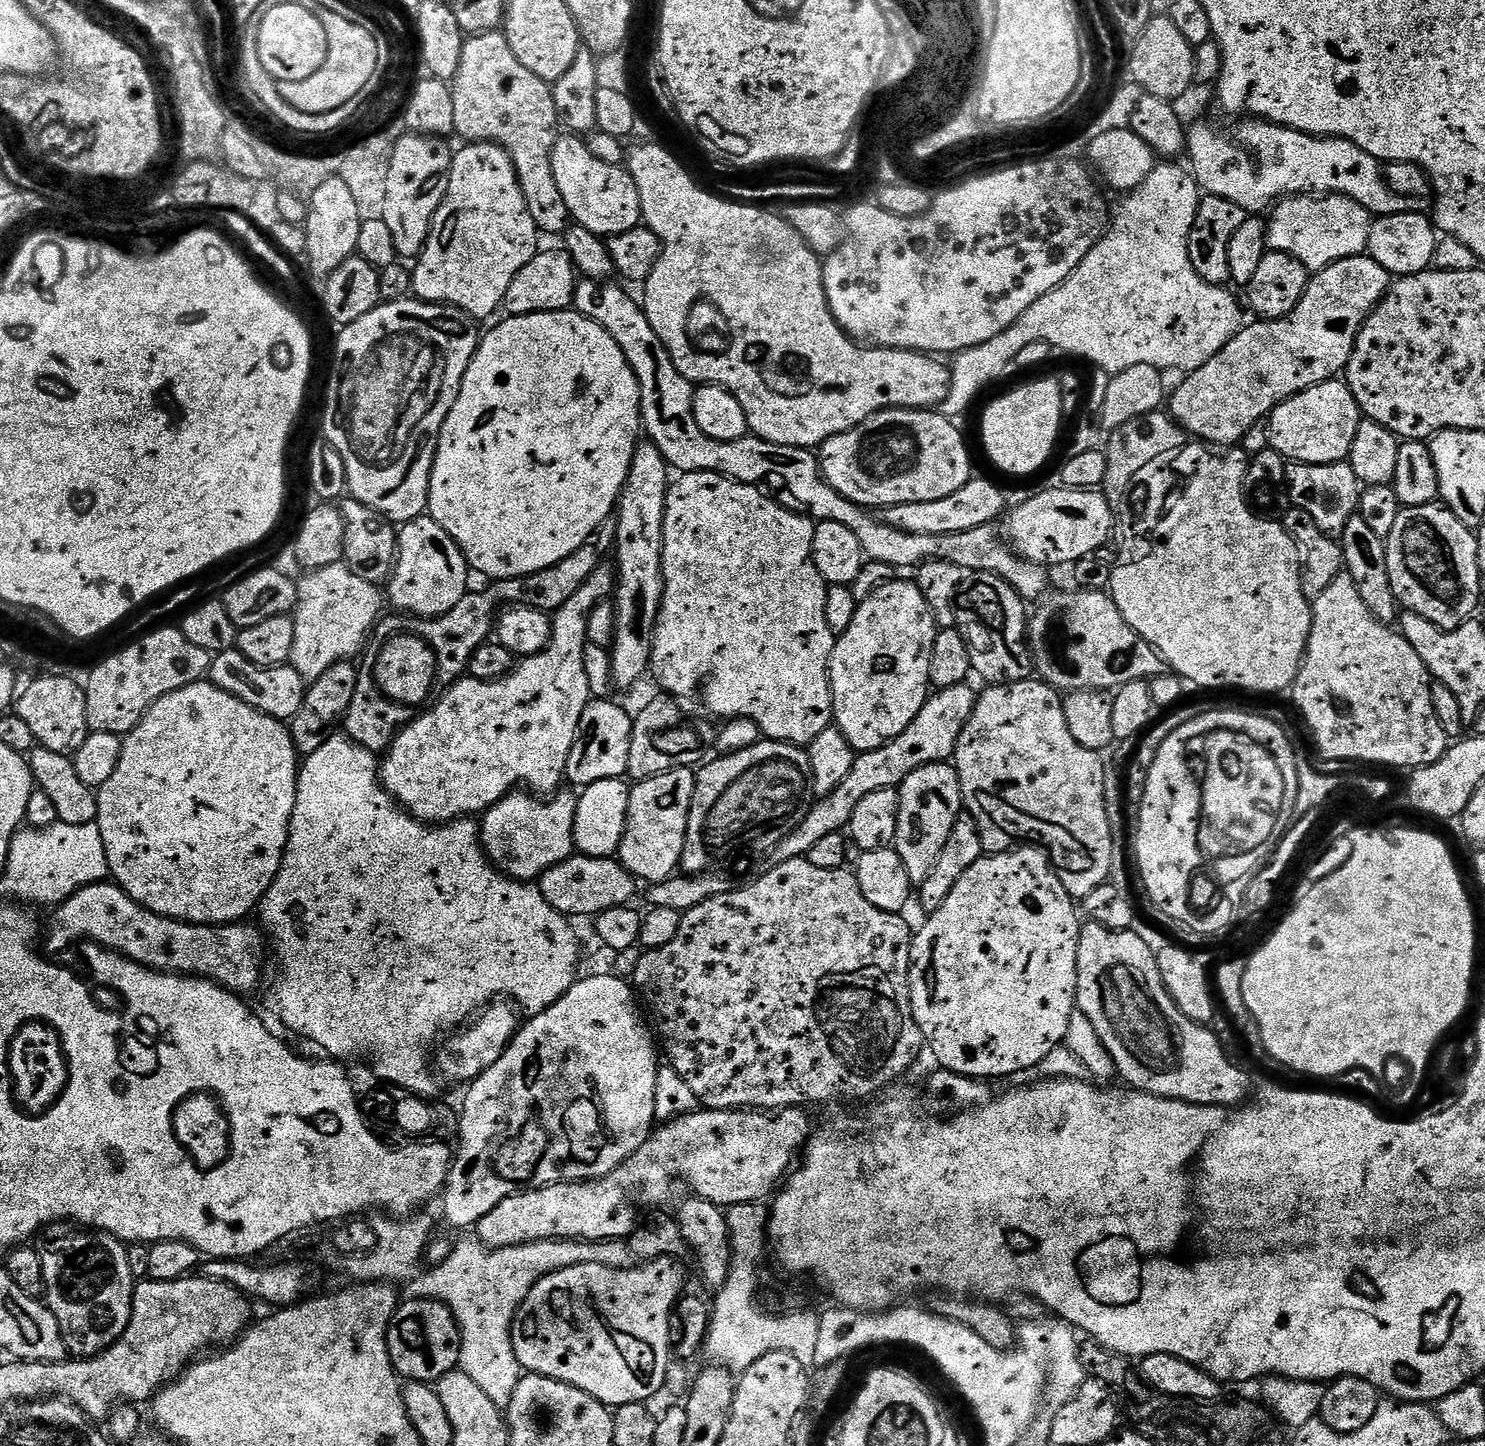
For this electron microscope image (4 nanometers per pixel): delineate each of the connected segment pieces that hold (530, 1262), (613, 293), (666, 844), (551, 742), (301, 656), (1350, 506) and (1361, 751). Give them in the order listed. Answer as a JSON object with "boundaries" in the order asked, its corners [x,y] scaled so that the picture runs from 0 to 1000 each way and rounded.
{"boundaries":[[[[320,856],[316,858],[306,858],[304,860],[304,867],[302,868],[298,873],[289,876],[288,880],[286,882],[283,882],[277,888],[277,896],[280,898],[285,898],[287,899],[296,899],[302,905],[306,909],[306,911],[310,918],[310,946],[314,950],[316,950],[316,954],[319,955],[325,962],[330,966],[330,970],[333,970],[333,972],[335,972],[338,975],[341,974],[343,967],[346,967],[346,961],[349,959],[352,947],[349,939],[346,936],[346,928],[345,927],[345,915],[347,911],[347,907],[350,905],[350,901],[356,897],[358,891],[366,882],[370,882],[370,880],[374,880],[376,877],[383,877],[387,874],[407,874],[411,877],[425,877],[427,874],[427,869],[426,864],[420,858],[363,858],[362,859],[357,859],[352,862],[343,862],[343,863],[328,863]]],[[[395,192],[391,193],[388,198],[387,213],[387,215],[391,216],[395,220],[397,220],[407,226],[408,231],[411,231],[411,234],[413,234],[413,237],[416,237],[419,245],[422,245],[422,250],[424,250],[424,253],[431,265],[431,290],[433,298],[435,299],[436,304],[438,304],[440,308],[443,308],[443,311],[446,311],[446,317],[448,317],[451,324],[455,326],[456,324],[456,327],[458,328],[461,326],[482,326],[484,329],[491,329],[492,332],[496,332],[498,335],[508,335],[510,336],[514,335],[513,333],[516,329],[523,329],[531,337],[531,342],[537,348],[542,349],[544,351],[543,352],[543,356],[547,360],[567,361],[567,364],[575,367],[578,375],[580,375],[580,380],[585,388],[597,389],[600,393],[604,394],[608,394],[608,393],[614,394],[620,390],[623,390],[625,387],[636,387],[637,389],[642,389],[642,391],[649,393],[650,396],[652,397],[663,396],[675,400],[690,416],[700,416],[704,411],[704,407],[706,406],[706,405],[705,405],[706,393],[702,390],[697,390],[687,385],[675,370],[674,366],[673,368],[673,364],[671,362],[659,364],[656,367],[648,367],[645,369],[608,368],[602,364],[595,362],[585,352],[580,351],[579,349],[572,347],[567,342],[564,342],[564,339],[562,339],[562,336],[559,336],[552,328],[552,320],[549,312],[537,308],[524,308],[512,304],[506,300],[494,306],[486,306],[473,300],[473,295],[470,295],[470,292],[467,292],[467,284],[466,283],[467,266],[466,263],[459,261],[459,259],[457,259],[457,253],[454,253],[448,239],[446,239],[446,234],[443,234],[443,231],[440,231],[440,225],[438,225],[432,208],[429,205],[428,207],[422,200],[417,199],[417,198],[420,198],[417,196],[415,196],[415,197],[412,196]]],[[[455,531],[425,543],[422,574],[416,594],[429,609],[434,609],[434,612],[438,613],[456,605],[468,546],[469,534],[466,531]]],[[[407,389],[400,394],[400,397],[397,397],[397,400],[394,404],[389,405],[389,409],[379,419],[374,421],[372,426],[372,441],[368,448],[365,449],[359,454],[352,454],[345,461],[345,464],[341,465],[339,467],[336,467],[335,470],[319,470],[317,469],[308,470],[306,473],[304,473],[297,481],[299,482],[292,488],[291,492],[288,492],[288,491],[284,492],[277,501],[273,501],[267,508],[266,513],[261,517],[261,520],[258,521],[257,528],[256,528],[256,541],[275,564],[279,564],[281,567],[284,567],[289,571],[296,571],[302,570],[304,567],[323,565],[328,562],[329,559],[333,558],[338,551],[342,550],[348,544],[355,544],[361,549],[372,549],[380,541],[381,527],[384,524],[384,519],[387,516],[387,510],[389,508],[389,499],[392,497],[392,491],[395,491],[396,485],[399,483],[397,472],[395,472],[395,460],[392,458],[393,447],[397,445],[396,434],[397,433],[397,425],[400,425],[402,419],[406,415],[409,415],[413,411],[414,406],[415,393],[411,389]]],[[[231,389],[211,393],[204,398],[205,399],[199,401],[199,420],[197,426],[198,450],[195,459],[198,463],[201,463],[201,466],[203,466],[205,472],[209,472],[217,469],[217,466],[220,466],[220,463],[222,463],[226,459],[236,457],[244,452],[251,434],[257,426],[257,409],[254,405],[246,402],[246,400],[241,400],[241,397],[238,397],[238,394],[236,394]]],[[[910,320],[901,321],[867,321],[866,325],[867,344],[869,351],[879,353],[885,361],[888,361],[888,367],[894,371],[902,371],[906,367],[906,361],[914,356],[916,349],[917,335],[914,328],[912,328]]],[[[907,397],[898,400],[898,402],[896,402],[883,418],[884,435],[881,439],[881,449],[878,451],[878,458],[869,474],[869,481],[884,506],[887,519],[894,526],[919,526],[921,528],[947,533],[968,527],[976,516],[976,510],[966,494],[966,485],[963,485],[966,471],[952,447],[949,447],[939,434],[927,429],[925,425],[920,422],[920,416],[914,414],[912,400]]]]}

